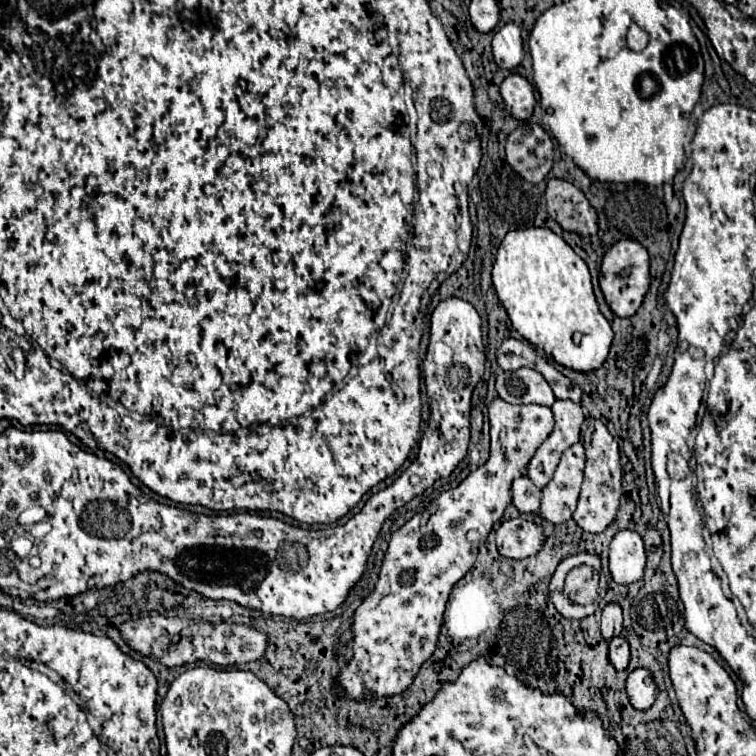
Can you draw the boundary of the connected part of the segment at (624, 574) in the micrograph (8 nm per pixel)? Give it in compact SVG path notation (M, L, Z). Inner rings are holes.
M619 531L609 547L609 573L615 583L629 585L643 577L645 549L635 531Z

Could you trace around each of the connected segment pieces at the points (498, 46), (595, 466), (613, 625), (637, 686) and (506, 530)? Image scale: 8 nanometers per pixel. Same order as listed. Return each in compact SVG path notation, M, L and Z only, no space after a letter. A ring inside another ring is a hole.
M507 23L493 37L493 57L501 69L515 69L523 59L521 29L515 23Z
M605 425L591 427L591 433L583 433L581 443L587 449L589 463L585 467L585 479L583 479L583 485L581 485L579 505L577 505L577 511L575 511L573 519L579 523L579 527L583 531L601 533L615 519L615 513L619 509L620 499L623 494L623 470L619 445L611 437L611 433L607 431Z
M609 603L603 607L601 613L601 621L599 621L599 629L601 629L601 637L605 641L611 641L613 637L621 635L621 627L623 625L623 615L621 615L621 607L617 603Z
M635 669L629 673L625 683L631 705L637 711L645 711L655 703L655 683L647 669Z
M523 517L503 521L501 527L495 531L497 535L497 549L507 559L520 560L535 555L543 541L543 529L539 525L533 525L533 521L527 521Z

